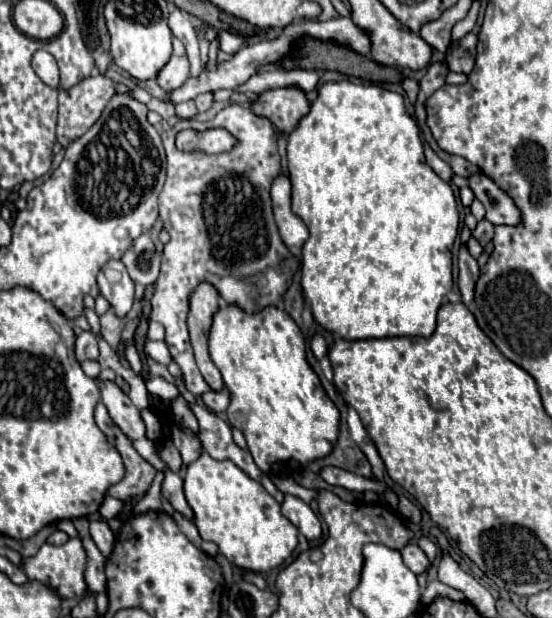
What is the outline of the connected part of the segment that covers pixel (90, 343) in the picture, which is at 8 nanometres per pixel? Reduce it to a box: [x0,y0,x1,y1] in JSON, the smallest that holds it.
[75,331,99,361]

